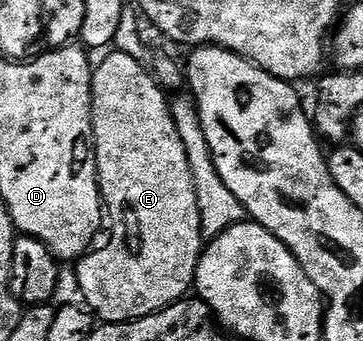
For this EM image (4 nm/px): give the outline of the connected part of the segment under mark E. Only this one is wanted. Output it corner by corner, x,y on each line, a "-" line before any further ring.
116,50
109,54
93,70
93,149
97,152
101,198
117,229
106,248
86,252
76,261
75,268
88,311
106,324
125,324
152,312
162,312
168,304
176,304
190,295
203,241
197,187
166,93
142,61

